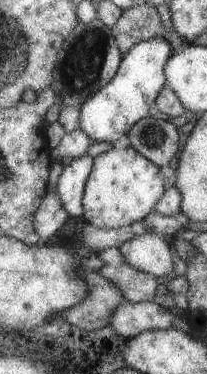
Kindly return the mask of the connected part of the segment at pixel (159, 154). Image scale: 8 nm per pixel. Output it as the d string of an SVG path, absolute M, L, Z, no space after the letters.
M153 116L135 122L126 133L128 145L159 167L167 166L179 149L179 133L167 120Z

